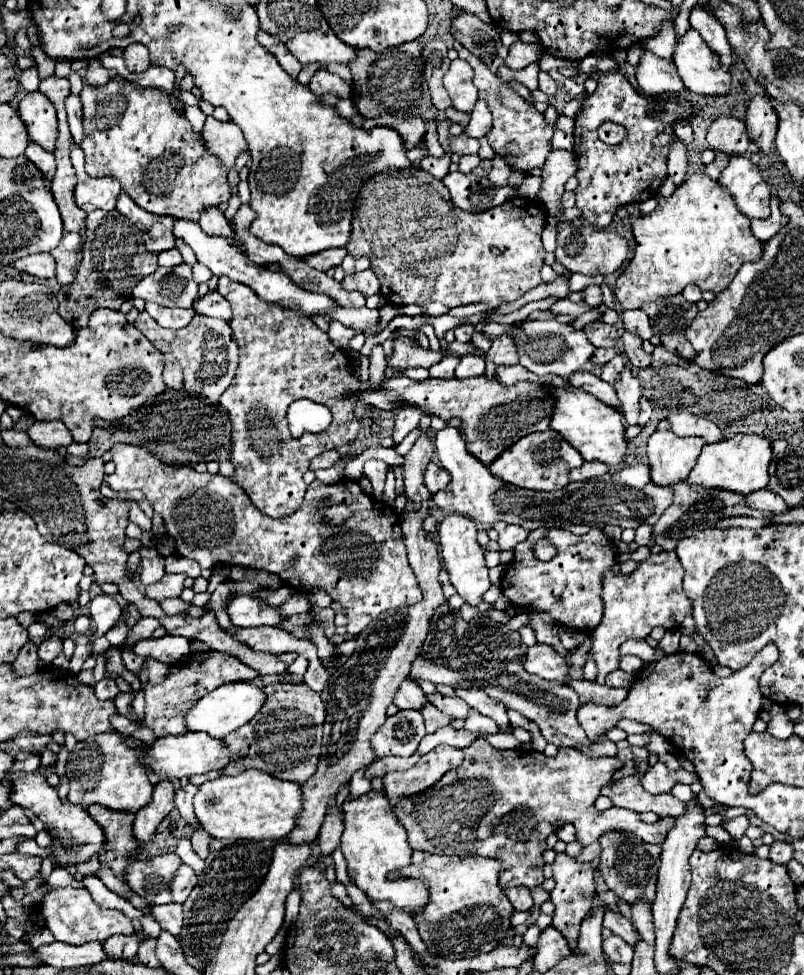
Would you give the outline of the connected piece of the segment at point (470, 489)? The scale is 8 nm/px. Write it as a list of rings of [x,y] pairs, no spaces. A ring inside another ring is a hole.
[[[444,427],[436,433],[436,453],[440,465],[450,473],[450,483],[446,489],[432,495],[434,503],[444,511],[456,511],[468,515],[470,519],[492,525],[494,521],[504,521],[510,525],[520,525],[528,531],[538,527],[560,527],[576,535],[588,531],[588,527],[618,525],[622,529],[636,529],[642,523],[654,525],[660,513],[672,503],[672,487],[660,487],[650,481],[650,469],[642,463],[626,465],[614,473],[604,473],[604,477],[594,477],[584,483],[570,483],[560,491],[538,493],[508,485],[494,477],[486,465],[474,459],[466,451],[466,441],[454,427]]]

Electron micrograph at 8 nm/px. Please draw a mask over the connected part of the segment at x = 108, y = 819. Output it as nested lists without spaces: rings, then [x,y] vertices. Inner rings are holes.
[[[90,805],[88,813],[104,829],[104,837],[106,837],[104,853],[98,855],[100,861],[102,863],[108,861],[108,865],[118,875],[118,879],[124,881],[124,875],[120,869],[124,869],[124,865],[128,865],[128,863],[132,863],[130,855],[138,849],[136,839],[132,835],[134,815],[132,813],[116,813],[116,811],[104,809],[102,805]]]

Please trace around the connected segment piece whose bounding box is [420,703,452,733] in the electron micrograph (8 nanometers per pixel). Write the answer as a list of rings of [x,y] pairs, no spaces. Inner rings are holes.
[[[426,705],[424,707],[424,711],[420,711],[422,715],[424,715],[424,719],[426,719],[426,733],[434,733],[438,727],[444,727],[444,725],[448,725],[452,719],[448,717],[448,715],[444,715],[444,713],[440,713],[434,705]]]

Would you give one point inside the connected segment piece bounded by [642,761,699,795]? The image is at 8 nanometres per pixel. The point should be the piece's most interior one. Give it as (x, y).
(659, 779)

